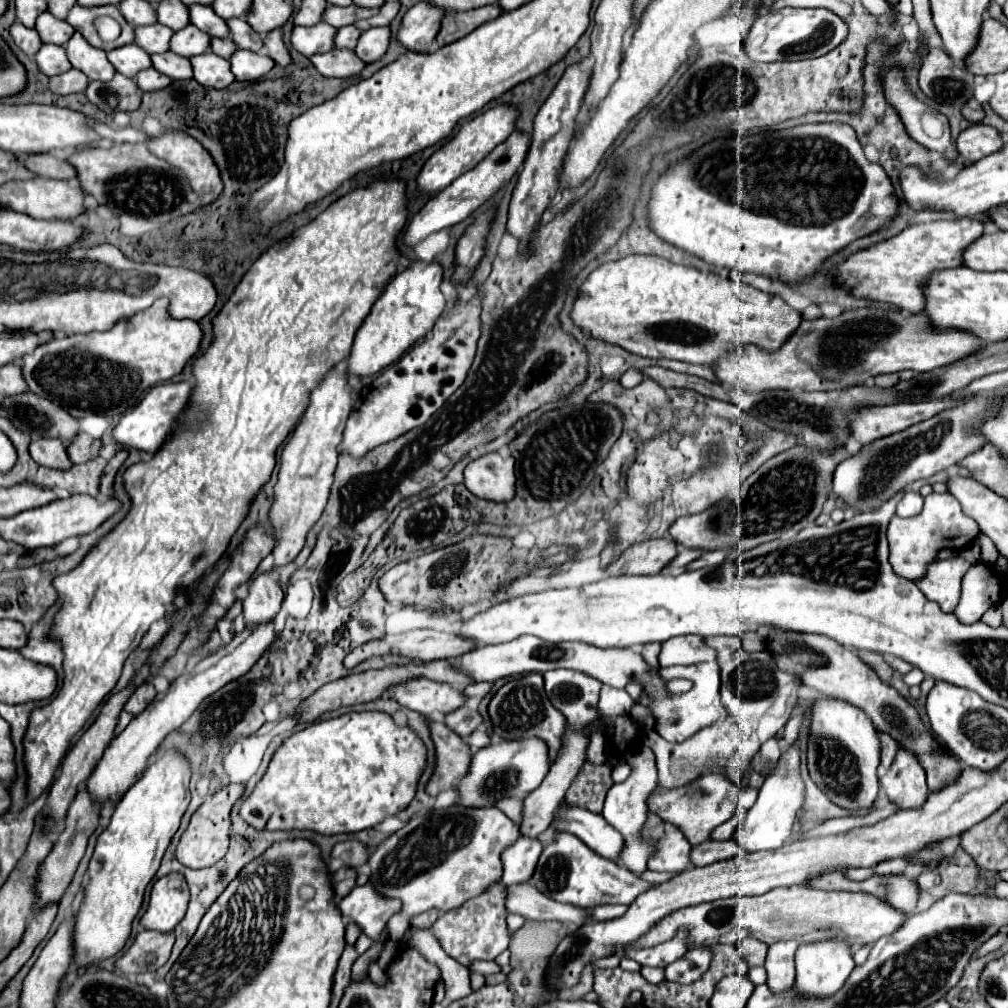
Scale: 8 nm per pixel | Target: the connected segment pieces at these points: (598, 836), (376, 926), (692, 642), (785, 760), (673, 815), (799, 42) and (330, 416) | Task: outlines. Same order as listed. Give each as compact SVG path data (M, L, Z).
M579 806L561 810L557 826L581 838L593 852L607 860L617 860L621 846L625 846L625 842L621 842L621 834L617 834L617 830L613 830L613 826L609 826L601 814L593 814Z
M357 886L347 894L339 908L345 916L353 918L367 936L377 940L379 932L383 932L389 918L401 910L401 902L393 902L393 898L385 898L373 890L373 886Z
M677 636L663 642L659 654L659 666L689 666L705 660L715 660L715 650L705 644L699 636Z
M793 744L779 762L777 772L763 782L759 788L759 796L755 806L747 812L745 822L735 832L735 842L743 852L759 852L759 850L777 850L791 836L791 828L797 820L797 810L801 810L805 798L805 784L799 776L799 748Z
M707 774L697 778L695 782L675 788L675 790L661 790L657 788L651 798L647 800L649 810L653 810L661 820L671 822L683 830L691 846L697 846L705 840L709 840L709 834L713 828L719 824L727 822L735 808L737 808L737 798L739 798L739 788L725 776L721 774Z
M781 8L755 20L745 48L755 62L777 62L777 60L807 60L817 58L837 48L847 38L845 22L827 8Z
M335 366L325 374L319 386L311 392L305 420L299 424L283 450L279 480L275 484L275 498L269 510L269 528L275 540L275 546L271 550L271 568L285 566L293 562L293 558L297 558L307 540L307 532L313 528L313 524L321 518L325 510L333 484L333 472L337 468L337 446L341 444L345 418L349 418L349 410L353 408L353 398L351 390L347 388L347 382L349 376L343 366Z

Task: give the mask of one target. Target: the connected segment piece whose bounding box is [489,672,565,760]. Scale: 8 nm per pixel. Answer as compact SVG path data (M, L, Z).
M525 674L521 678L515 678L499 688L499 692L493 696L489 704L489 716L493 720L493 732L503 740L519 740L529 736L539 736L549 746L549 756L555 760L557 750L561 748L561 734L565 730L565 718L559 710L553 708L549 702L545 690L543 690L543 678L541 674Z

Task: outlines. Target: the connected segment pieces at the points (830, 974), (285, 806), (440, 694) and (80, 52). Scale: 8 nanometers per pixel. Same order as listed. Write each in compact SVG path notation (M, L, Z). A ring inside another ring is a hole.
M841 940L811 942L805 946L799 946L795 954L795 964L797 964L797 980L795 980L793 990L807 996L819 996L819 998L833 996L845 984L845 980L855 968L851 946L845 946L845 942Z
M347 712L347 714L341 714L341 716L331 718L331 720L309 724L307 728L303 728L303 730L295 732L293 736L289 736L279 746L279 750L275 752L275 756L271 758L265 776L255 786L253 794L243 802L239 814L241 814L241 818L245 822L249 822L251 826L255 826L257 830L289 830L289 828L299 828L301 830L301 828L307 828L307 830L315 830L319 834L351 834L351 832L361 832L361 830L377 826L379 822L383 822L385 816L397 814L397 812L401 812L401 810L405 810L409 806L409 802L415 798L417 782L419 782L425 766L427 766L427 748L425 748L423 740L415 734L415 730L411 730L409 726L397 726L393 722L393 718L389 714L385 714L385 712Z
M415 678L401 686L393 686L391 696L399 704L403 704L409 710L419 712L423 716L449 714L451 710L461 708L467 700L461 690L455 690L449 684L431 682L425 678Z
M79 32L73 34L65 50L73 68L85 72L91 80L111 80L117 72L113 64L107 62L107 52L89 46L89 42L85 42L85 38Z

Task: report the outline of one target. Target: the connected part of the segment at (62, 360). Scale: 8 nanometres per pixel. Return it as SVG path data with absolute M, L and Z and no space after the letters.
M161 298L149 310L119 322L107 332L73 334L39 346L21 360L29 390L39 398L49 398L75 418L89 414L117 418L133 410L149 388L181 374L203 342L201 326L195 320L171 318L167 306Z

